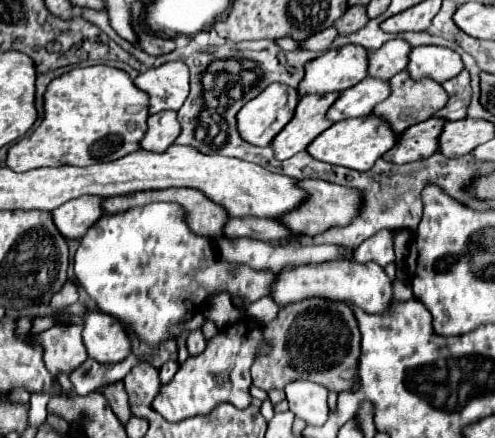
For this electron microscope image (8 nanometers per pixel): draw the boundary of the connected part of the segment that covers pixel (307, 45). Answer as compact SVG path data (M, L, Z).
M326 28L326 30L320 30L318 34L312 34L310 38L302 40L300 42L300 48L302 50L314 50L314 52L324 52L330 48L332 40L338 36L338 32L334 28Z

